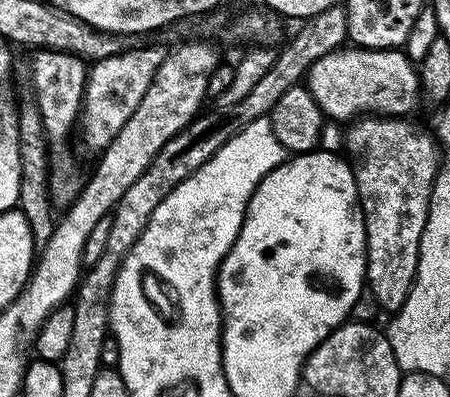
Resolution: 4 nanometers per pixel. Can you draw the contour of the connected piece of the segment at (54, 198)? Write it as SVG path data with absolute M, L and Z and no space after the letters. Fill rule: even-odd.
M39 50L31 60L31 81L29 87L35 93L36 105L40 118L43 120L49 145L48 190L50 200L56 209L66 210L81 194L85 181L85 172L79 169L71 148L67 145L67 135L71 127L76 127L83 107L83 91L87 88L88 61L81 56L74 56L71 52L55 52Z

